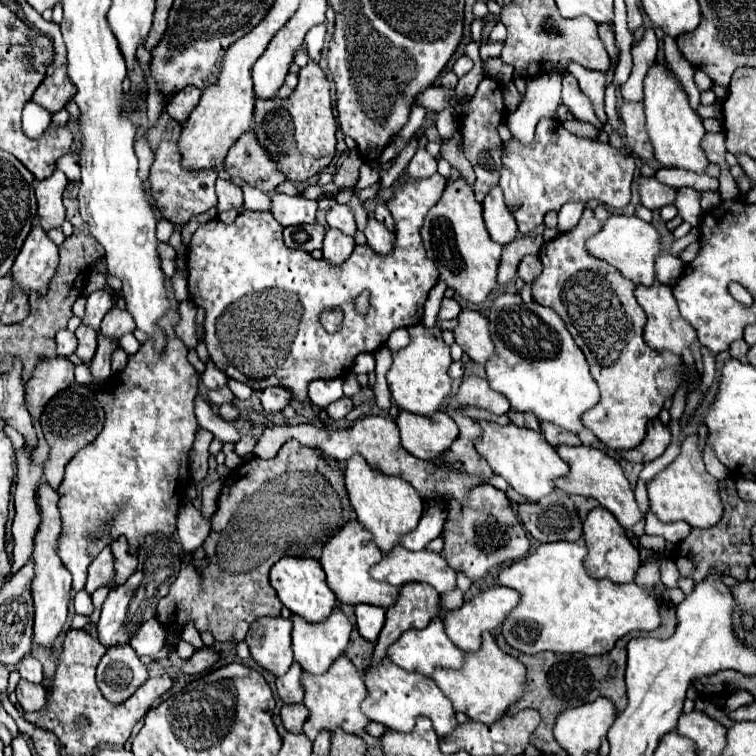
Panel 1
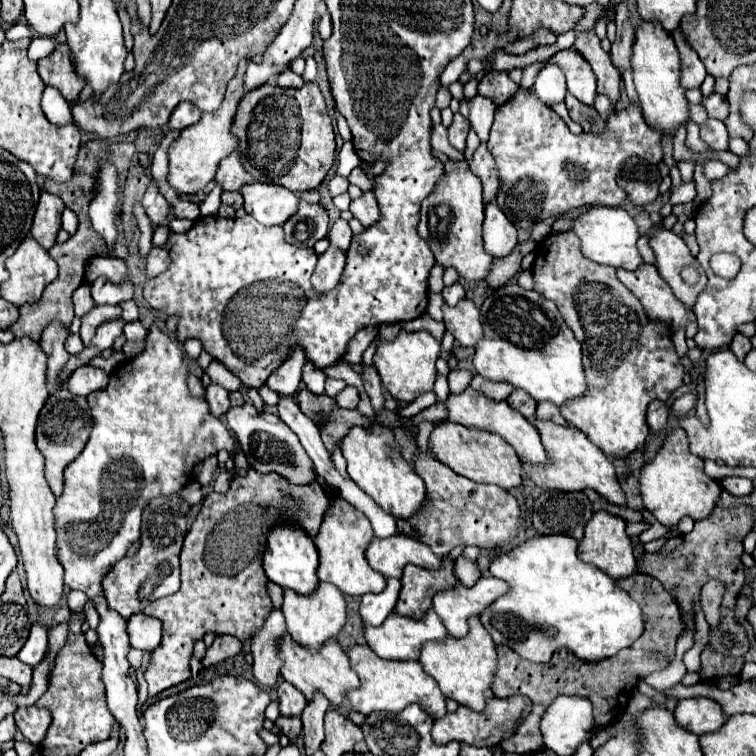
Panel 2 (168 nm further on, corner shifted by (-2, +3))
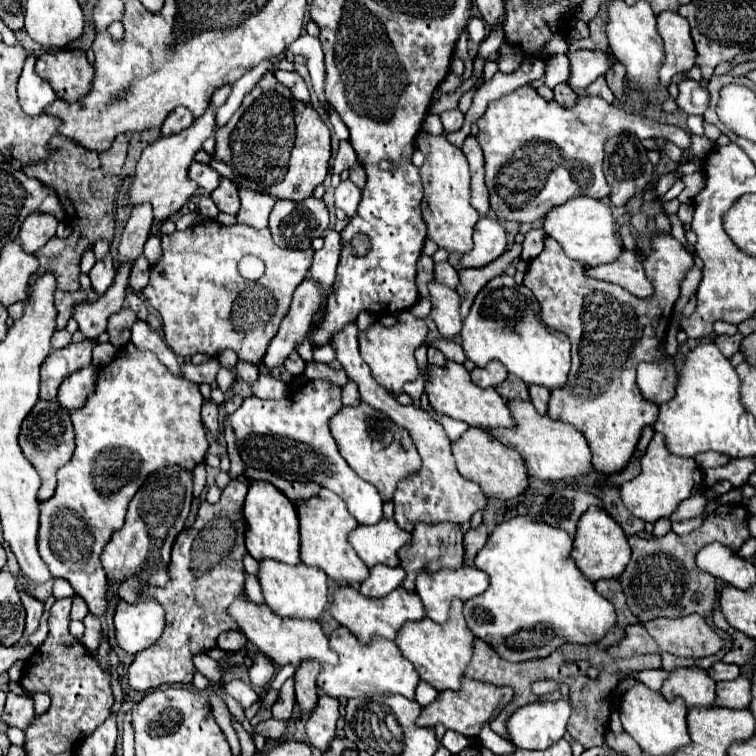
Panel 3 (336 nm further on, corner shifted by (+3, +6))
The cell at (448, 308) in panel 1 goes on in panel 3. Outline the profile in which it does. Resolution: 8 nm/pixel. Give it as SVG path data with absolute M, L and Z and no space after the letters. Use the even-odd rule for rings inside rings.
M437 262L433 268L433 276L435 276L435 282L441 282L451 288L457 288L459 284L459 274L449 262Z

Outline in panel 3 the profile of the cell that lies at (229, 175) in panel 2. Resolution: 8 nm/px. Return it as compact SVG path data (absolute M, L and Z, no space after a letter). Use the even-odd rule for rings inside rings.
M193 162L193 164L189 166L187 176L189 176L199 188L203 188L203 190L207 190L207 192L213 192L213 190L219 186L219 178L221 178L211 166L199 164L199 162Z

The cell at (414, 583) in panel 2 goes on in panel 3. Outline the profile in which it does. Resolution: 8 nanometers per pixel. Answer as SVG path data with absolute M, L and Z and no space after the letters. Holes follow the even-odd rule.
M417 522L413 532L411 532L411 544L407 544L407 546L403 546L403 550L399 550L399 560L401 560L401 568L407 572L403 586L409 592L415 590L415 576L417 576L419 570L435 572L439 568L459 568L459 566L463 566L465 546L463 546L461 526L453 524L453 522L439 522L439 524Z

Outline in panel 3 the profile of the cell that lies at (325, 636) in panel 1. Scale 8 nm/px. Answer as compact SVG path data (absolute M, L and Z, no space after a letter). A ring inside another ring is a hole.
M259 560L257 578L265 596L265 604L279 616L317 620L327 606L327 574L307 564L283 564L277 560Z

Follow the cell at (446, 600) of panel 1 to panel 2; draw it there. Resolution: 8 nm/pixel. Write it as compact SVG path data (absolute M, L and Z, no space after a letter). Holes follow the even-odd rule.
M458 557L454 561L454 577L464 585L464 587L472 587L482 575L480 575L480 569L476 563L464 559L464 557Z

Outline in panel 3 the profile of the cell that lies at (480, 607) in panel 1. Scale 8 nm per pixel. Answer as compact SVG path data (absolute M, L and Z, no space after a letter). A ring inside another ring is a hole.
M461 566L457 570L441 568L437 572L421 570L415 578L415 592L423 602L425 614L435 622L445 622L451 598L469 600L489 586L487 574L475 566Z

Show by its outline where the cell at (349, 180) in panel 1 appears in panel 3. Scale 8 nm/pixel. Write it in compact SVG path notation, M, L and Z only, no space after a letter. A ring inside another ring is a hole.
M353 164L353 166L351 166L349 180L351 180L355 186L359 186L359 188L363 188L363 186L365 186L365 182L367 182L367 176L365 176L365 170L361 168L361 164Z

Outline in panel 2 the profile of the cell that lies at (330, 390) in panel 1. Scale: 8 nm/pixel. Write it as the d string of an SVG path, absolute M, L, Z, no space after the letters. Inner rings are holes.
M308 363L304 365L304 369L302 369L302 381L306 383L306 387L310 387L310 391L312 391L314 395L326 393L326 391L324 391L326 375L320 373L320 369L316 369L314 365L308 365Z

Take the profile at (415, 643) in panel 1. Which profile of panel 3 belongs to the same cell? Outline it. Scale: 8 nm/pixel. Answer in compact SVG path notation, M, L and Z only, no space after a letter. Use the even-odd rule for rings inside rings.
M339 586L333 592L333 604L329 612L341 626L347 626L363 642L369 642L373 634L381 634L387 640L395 640L395 634L407 620L421 620L425 616L419 596L415 592L407 592L403 586L399 586L397 590L393 590L383 598L365 598L353 586Z

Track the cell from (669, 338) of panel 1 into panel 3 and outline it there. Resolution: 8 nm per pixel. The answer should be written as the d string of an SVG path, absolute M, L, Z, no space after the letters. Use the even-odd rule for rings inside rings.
M623 250L615 262L593 266L593 268L585 270L585 274L595 280L619 284L621 288L625 288L627 292L631 292L639 298L643 298L643 296L649 298L653 294L653 286L647 280L637 254L629 252L629 250Z

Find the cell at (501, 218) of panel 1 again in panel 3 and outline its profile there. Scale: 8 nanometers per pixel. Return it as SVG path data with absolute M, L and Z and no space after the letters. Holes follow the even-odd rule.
M491 216L479 218L473 232L473 250L461 256L463 268L481 268L499 258L507 246L505 228Z

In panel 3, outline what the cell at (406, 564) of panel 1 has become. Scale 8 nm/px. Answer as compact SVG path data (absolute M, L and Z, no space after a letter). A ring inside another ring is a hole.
M381 518L377 524L363 526L359 524L349 534L349 544L355 548L359 558L371 568L375 564L397 566L399 548L409 544L411 534L401 530L395 520Z

